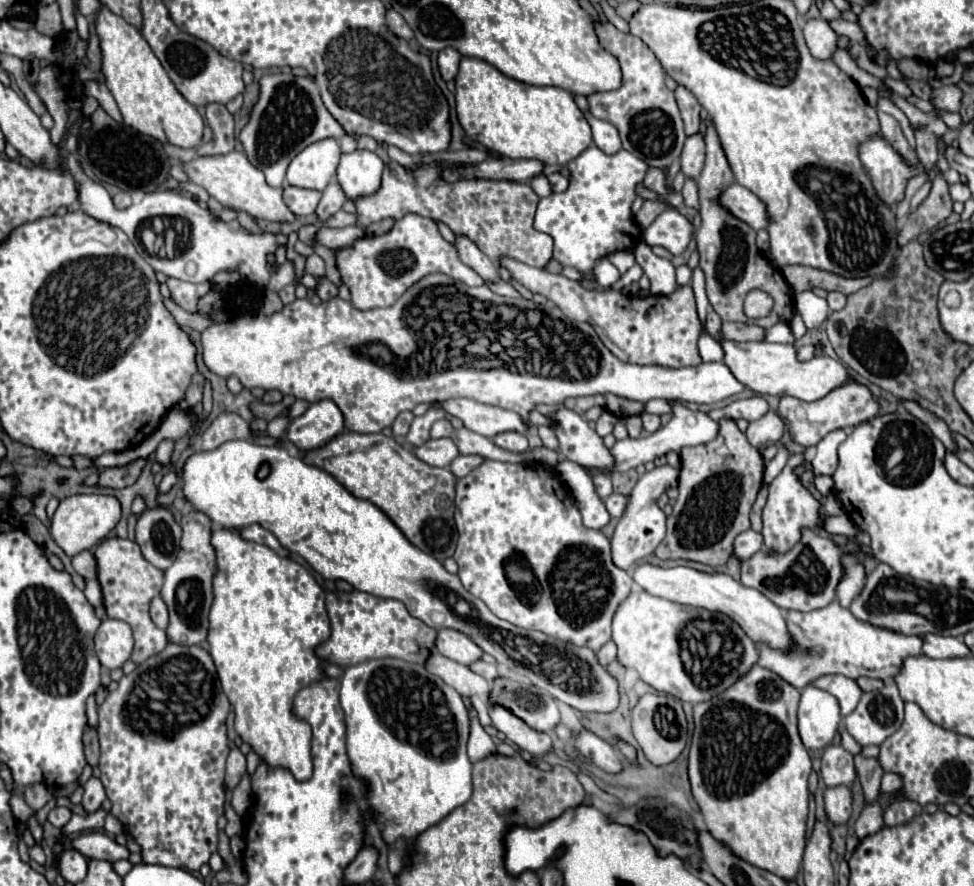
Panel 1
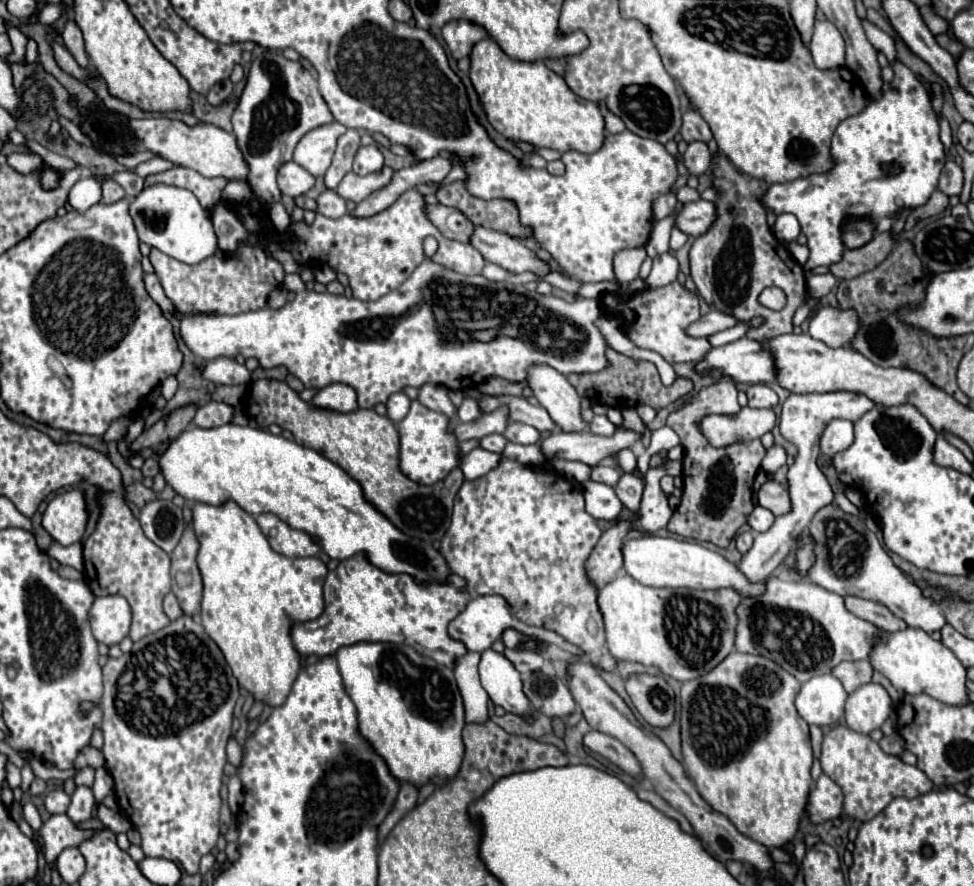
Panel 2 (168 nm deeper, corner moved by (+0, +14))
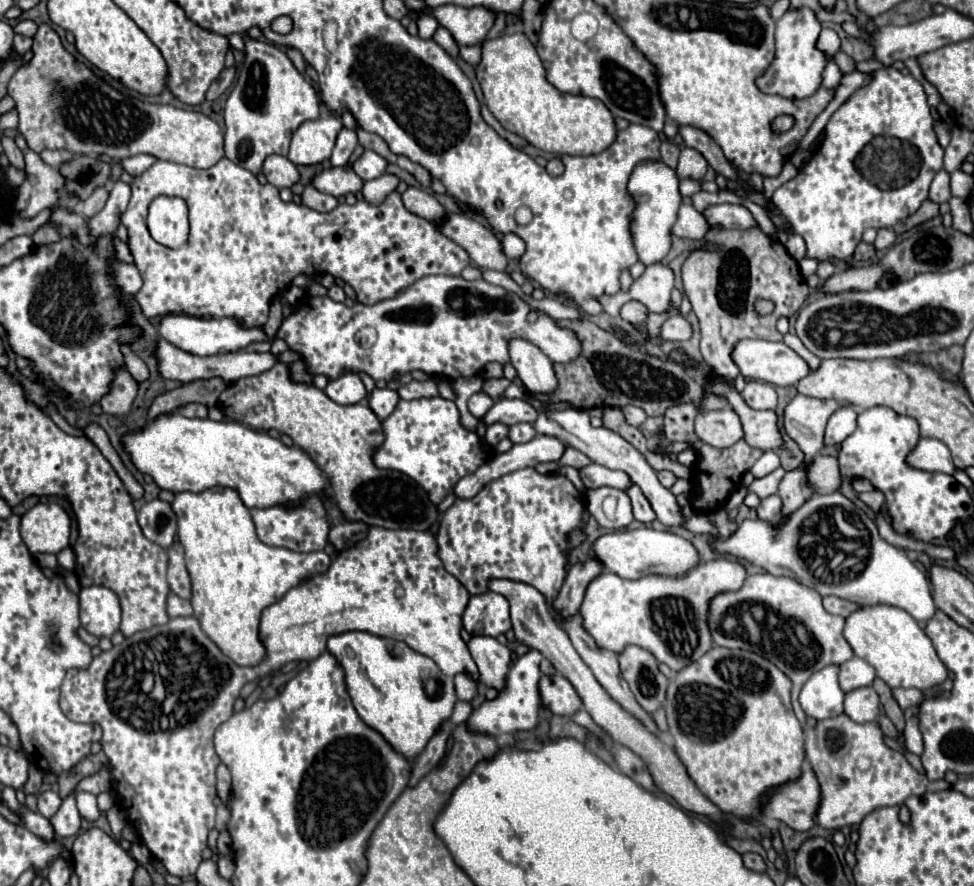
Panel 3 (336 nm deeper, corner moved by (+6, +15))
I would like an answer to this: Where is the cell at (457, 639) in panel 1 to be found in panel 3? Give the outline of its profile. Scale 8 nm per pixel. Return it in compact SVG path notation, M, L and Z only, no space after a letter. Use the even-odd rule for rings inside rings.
M484 592L470 598L464 618L464 628L472 636L500 636L510 630L510 604L502 594Z

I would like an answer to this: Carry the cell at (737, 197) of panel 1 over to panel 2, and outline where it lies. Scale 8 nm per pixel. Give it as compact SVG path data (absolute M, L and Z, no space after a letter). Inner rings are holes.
M862 19L868 41L888 59L894 73L892 87L880 101L870 103L862 113L842 121L832 137L832 157L836 167L826 175L796 179L782 185L768 185L760 203L774 215L796 215L802 233L808 237L810 259L806 269L832 265L842 257L840 223L844 215L884 217L900 213L904 207L920 207L938 185L944 161L944 147L938 137L938 121L930 105L930 93L916 75L897 59L894 40Z

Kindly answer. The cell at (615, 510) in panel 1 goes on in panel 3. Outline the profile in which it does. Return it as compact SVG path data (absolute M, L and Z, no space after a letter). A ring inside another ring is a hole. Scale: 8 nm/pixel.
M632 486L632 488L628 488L626 492L628 492L630 500L632 500L634 518L636 518L636 520L640 520L640 522L644 522L644 524L654 522L654 520L656 520L656 514L654 514L654 510L652 510L650 502L646 500L646 496L642 494L642 490L640 490L638 486Z

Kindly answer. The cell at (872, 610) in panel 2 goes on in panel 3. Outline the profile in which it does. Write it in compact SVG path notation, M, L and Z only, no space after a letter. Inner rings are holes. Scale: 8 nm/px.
M824 596L824 598L822 598L822 604L824 604L826 612L836 614L836 616L844 616L844 618L848 616L848 612L854 612L856 608L860 608L858 604L848 602L848 600L840 600L840 598L836 598L836 596Z

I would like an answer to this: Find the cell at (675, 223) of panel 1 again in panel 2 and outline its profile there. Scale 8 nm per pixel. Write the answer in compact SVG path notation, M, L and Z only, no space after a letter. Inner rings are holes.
M698 199L682 205L682 209L676 213L674 225L682 233L690 237L698 237L712 225L712 221L714 221L714 203Z

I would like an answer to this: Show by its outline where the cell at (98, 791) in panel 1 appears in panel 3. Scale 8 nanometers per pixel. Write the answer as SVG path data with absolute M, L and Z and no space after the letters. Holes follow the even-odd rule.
M70 794L60 810L50 818L50 824L54 828L54 834L58 838L68 838L68 836L76 836L78 830L80 830L80 814L78 814L78 808L76 808L76 800L74 800L74 794Z

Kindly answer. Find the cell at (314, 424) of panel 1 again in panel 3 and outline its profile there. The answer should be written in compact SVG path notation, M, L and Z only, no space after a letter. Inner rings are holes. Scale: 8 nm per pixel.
M346 372L346 374L330 380L330 384L326 386L324 392L338 404L356 404L366 398L366 388L364 388L362 380L358 378L358 374L354 374L354 372Z

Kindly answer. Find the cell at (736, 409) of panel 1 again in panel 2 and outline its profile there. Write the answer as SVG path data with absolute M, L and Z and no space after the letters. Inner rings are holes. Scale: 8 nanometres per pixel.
M764 383L758 385L750 385L746 389L748 395L748 405L750 407L758 407L758 409L774 409L778 403L778 395Z

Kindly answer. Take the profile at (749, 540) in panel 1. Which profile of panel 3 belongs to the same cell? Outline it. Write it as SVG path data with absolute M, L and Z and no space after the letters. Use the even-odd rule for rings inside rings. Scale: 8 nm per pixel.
M772 494L768 498L764 498L758 506L758 518L760 520L778 520L780 518L780 510L782 510L782 500L778 494Z

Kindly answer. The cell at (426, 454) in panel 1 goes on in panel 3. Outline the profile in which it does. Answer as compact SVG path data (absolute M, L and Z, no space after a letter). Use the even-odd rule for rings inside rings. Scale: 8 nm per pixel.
M500 397L494 402L494 406L486 412L484 422L486 424L494 424L494 422L502 422L502 424L516 424L516 422L534 422L538 416L536 408L528 402L528 400L506 400Z

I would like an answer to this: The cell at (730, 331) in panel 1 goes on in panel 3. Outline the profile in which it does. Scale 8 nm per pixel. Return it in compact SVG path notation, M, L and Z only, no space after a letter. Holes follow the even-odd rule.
M674 314L674 316L666 318L666 322L660 328L662 340L682 342L682 340L690 340L690 336L692 336L692 326L682 314Z

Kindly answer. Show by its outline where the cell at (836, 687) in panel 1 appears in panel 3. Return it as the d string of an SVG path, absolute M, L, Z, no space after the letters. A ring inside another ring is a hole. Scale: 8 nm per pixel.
M854 656L840 666L840 688L844 692L870 686L876 678L876 670L862 658Z

